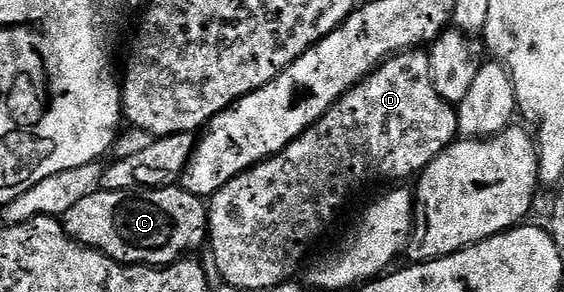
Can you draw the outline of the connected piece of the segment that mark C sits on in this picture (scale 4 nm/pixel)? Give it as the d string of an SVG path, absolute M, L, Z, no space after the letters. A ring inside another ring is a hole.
M184 186L130 190L92 192L83 202L75 202L63 217L65 233L78 244L93 248L130 266L164 266L175 264L178 260L193 254L196 248L205 248L209 234L209 209L200 196L191 194Z

